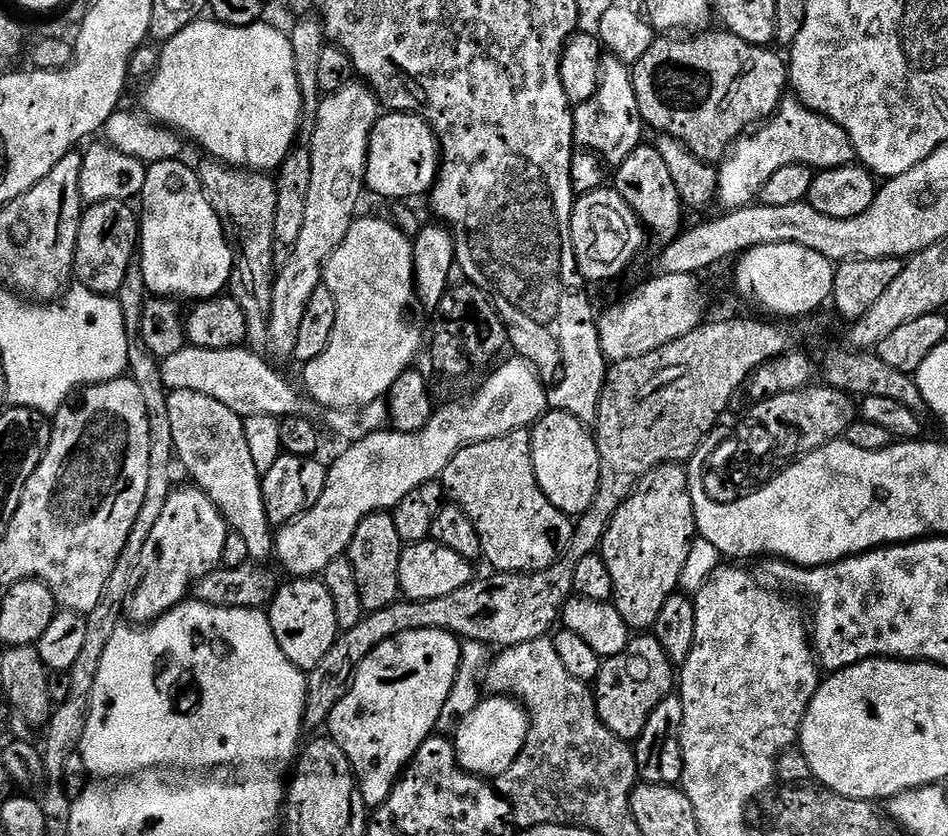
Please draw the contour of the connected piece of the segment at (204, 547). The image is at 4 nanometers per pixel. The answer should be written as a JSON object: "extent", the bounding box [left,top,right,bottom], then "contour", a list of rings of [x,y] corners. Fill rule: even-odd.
{"extent":[126,490,230,625],"contour":[[[176,490],[171,493],[143,547],[142,561],[146,574],[136,592],[126,600],[126,611],[133,625],[153,624],[165,616],[172,608],[189,599],[202,577],[225,563],[224,551],[228,548],[230,524],[204,491],[193,491]]]}

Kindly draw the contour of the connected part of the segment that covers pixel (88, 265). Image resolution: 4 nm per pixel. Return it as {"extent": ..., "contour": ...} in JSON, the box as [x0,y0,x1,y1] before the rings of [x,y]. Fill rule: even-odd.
{"extent":[74,200,136,297],"contour":[[[101,200],[93,203],[80,216],[80,233],[74,236],[76,244],[75,279],[100,296],[112,297],[114,290],[126,286],[132,259],[136,256],[136,220],[128,216],[127,203],[119,200]]]}

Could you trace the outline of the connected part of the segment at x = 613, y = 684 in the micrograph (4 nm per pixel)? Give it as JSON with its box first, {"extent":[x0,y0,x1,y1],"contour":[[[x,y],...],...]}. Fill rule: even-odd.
{"extent":[594,659,668,742],"contour":[[[605,659],[600,667],[599,678],[594,684],[596,719],[605,724],[620,740],[635,742],[640,739],[642,730],[651,716],[655,705],[663,705],[668,692],[668,680],[664,676],[656,676],[652,664],[648,660],[636,660],[632,670],[625,670],[627,659]]]}

